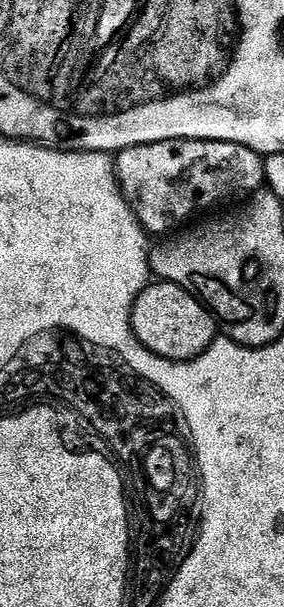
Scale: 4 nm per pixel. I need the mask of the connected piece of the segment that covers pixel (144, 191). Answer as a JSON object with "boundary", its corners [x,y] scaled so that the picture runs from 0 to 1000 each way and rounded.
{"boundary":[[[567,232],[451,242],[412,254],[408,277],[415,306],[430,311],[437,328],[465,341],[479,361],[528,387],[546,387],[542,384],[585,387],[651,372],[658,369],[651,364],[680,351],[697,351],[708,344],[761,336],[764,331],[796,331],[806,325],[845,323],[849,318],[891,321],[926,310],[937,295],[926,254],[813,232]]]}

